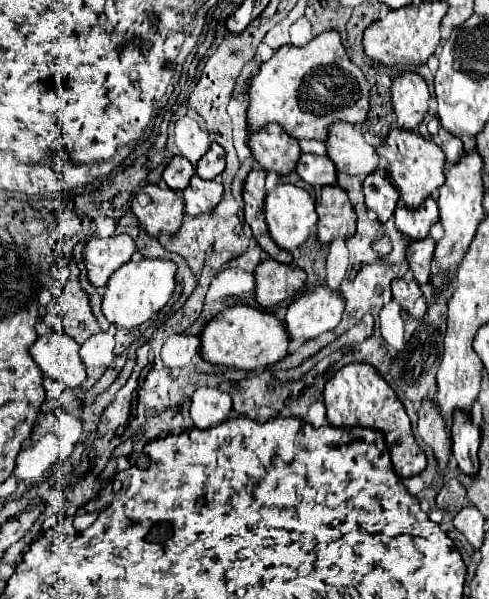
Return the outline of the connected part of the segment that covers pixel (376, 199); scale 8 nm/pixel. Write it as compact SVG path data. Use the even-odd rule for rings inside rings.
M381 170L369 174L363 180L363 192L365 192L367 208L377 212L377 220L381 224L387 222L393 216L397 202L399 202L399 192L395 190L395 186L387 178L387 174Z

